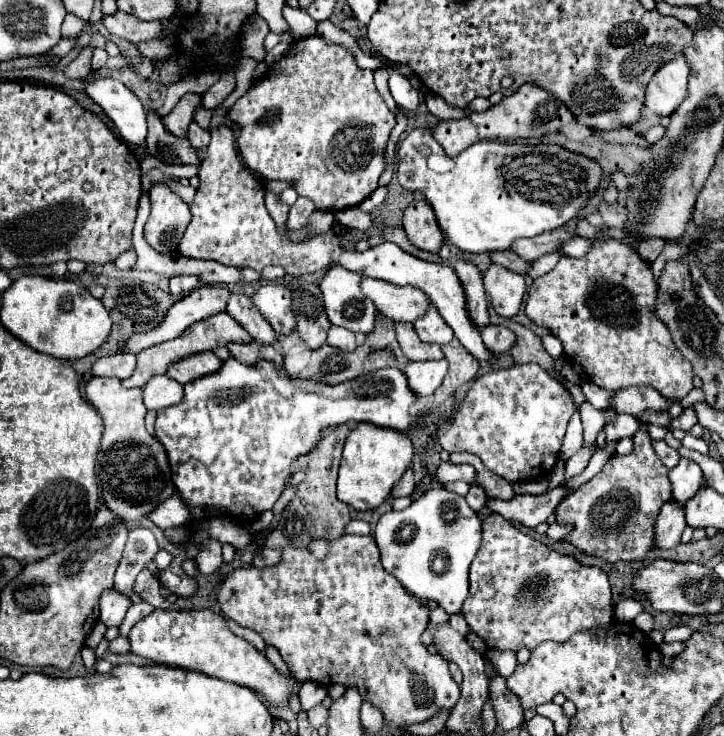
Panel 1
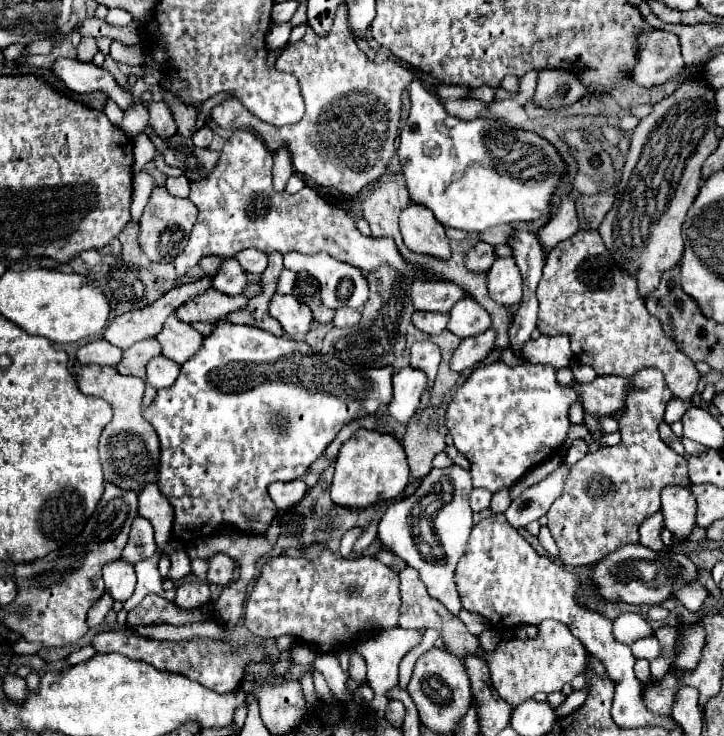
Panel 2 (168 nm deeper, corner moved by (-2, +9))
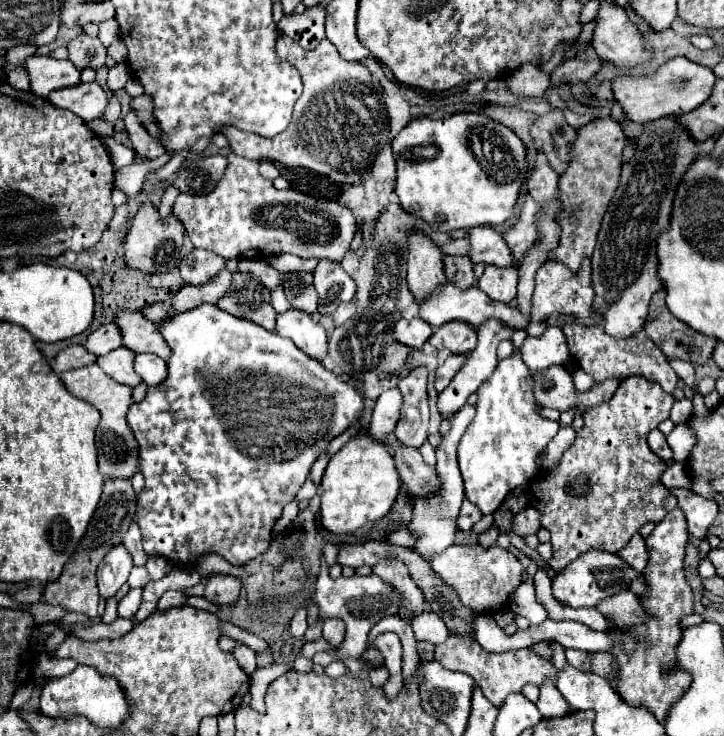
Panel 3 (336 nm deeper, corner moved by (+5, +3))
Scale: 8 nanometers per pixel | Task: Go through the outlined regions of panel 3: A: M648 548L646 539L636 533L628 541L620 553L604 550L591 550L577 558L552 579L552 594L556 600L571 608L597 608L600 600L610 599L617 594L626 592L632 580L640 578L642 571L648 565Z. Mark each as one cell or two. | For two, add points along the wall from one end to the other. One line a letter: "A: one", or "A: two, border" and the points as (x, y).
A: two, border (619, 553), (630, 566), (640, 573)

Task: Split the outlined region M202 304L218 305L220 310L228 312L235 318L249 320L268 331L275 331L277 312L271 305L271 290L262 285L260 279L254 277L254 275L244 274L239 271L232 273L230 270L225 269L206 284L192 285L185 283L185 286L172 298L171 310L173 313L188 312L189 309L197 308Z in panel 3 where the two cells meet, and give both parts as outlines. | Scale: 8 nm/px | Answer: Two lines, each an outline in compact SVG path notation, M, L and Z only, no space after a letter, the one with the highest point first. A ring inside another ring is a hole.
M225 269L220 271L216 278L210 279L206 284L185 286L174 295L171 300L173 313L188 312L202 304L218 305L218 302L228 295L232 287L233 273Z
M236 271L228 295L218 302L218 308L235 318L249 320L268 331L275 331L277 312L271 305L271 290L254 275Z

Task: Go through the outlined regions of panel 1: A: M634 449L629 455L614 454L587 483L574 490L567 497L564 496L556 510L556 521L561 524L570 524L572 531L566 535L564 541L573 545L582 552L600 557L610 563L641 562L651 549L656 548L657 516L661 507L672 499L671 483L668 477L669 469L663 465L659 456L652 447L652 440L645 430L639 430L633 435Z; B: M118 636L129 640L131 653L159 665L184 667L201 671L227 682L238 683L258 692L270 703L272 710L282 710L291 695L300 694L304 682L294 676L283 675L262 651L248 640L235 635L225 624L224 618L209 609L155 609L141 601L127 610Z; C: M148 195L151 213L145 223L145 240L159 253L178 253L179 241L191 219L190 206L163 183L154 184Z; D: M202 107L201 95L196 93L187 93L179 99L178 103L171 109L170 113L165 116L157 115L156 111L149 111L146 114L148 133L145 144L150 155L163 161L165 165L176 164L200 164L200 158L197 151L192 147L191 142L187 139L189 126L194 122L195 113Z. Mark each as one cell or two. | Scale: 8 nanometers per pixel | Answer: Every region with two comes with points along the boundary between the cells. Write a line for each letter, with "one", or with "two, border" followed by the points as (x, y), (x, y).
A: one
B: two, border (156, 609), (143, 616), (128, 631), (127, 636)
C: one
D: two, border (164, 116), (164, 125), (169, 130), (174, 134), (186, 136)

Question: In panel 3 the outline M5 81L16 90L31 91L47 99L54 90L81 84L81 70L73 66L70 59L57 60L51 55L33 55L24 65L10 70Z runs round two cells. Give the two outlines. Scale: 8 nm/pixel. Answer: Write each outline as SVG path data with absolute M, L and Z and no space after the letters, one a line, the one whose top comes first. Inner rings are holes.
M30 56L24 65L30 75L30 91L40 98L60 88L71 88L81 84L81 70L73 66L70 59L57 60L50 56Z
M17 66L8 72L6 83L20 91L30 91L30 75L25 66Z

